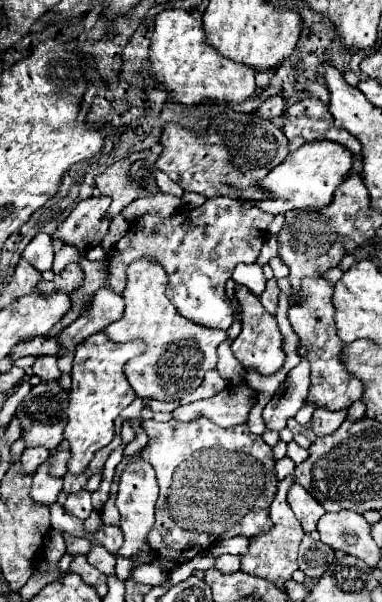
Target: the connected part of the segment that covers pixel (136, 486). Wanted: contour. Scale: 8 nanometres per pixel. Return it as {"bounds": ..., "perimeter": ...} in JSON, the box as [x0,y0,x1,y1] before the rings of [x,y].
{"bounds":[115,459,157,557],"perimeter":[[[143,459],[137,461],[129,461],[121,473],[119,479],[119,491],[115,497],[115,505],[121,513],[121,529],[125,535],[125,543],[123,547],[117,551],[117,557],[131,557],[135,553],[139,553],[139,549],[147,543],[147,533],[155,521],[153,511],[155,511],[155,501],[157,501],[157,479],[155,471],[151,469],[151,465]]]}

